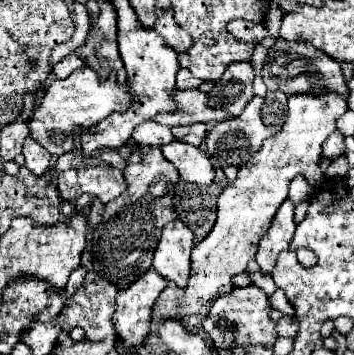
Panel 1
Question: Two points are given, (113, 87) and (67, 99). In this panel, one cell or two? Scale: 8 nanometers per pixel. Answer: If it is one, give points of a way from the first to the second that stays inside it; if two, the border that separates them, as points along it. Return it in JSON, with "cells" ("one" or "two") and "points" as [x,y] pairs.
{"cells":"one","points":[[90,99]]}

